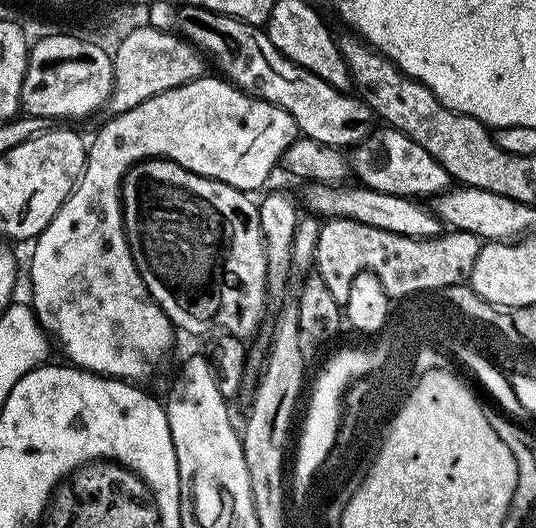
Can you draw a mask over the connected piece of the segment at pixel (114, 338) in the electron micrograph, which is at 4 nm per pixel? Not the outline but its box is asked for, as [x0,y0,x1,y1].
[29,77,290,381]

